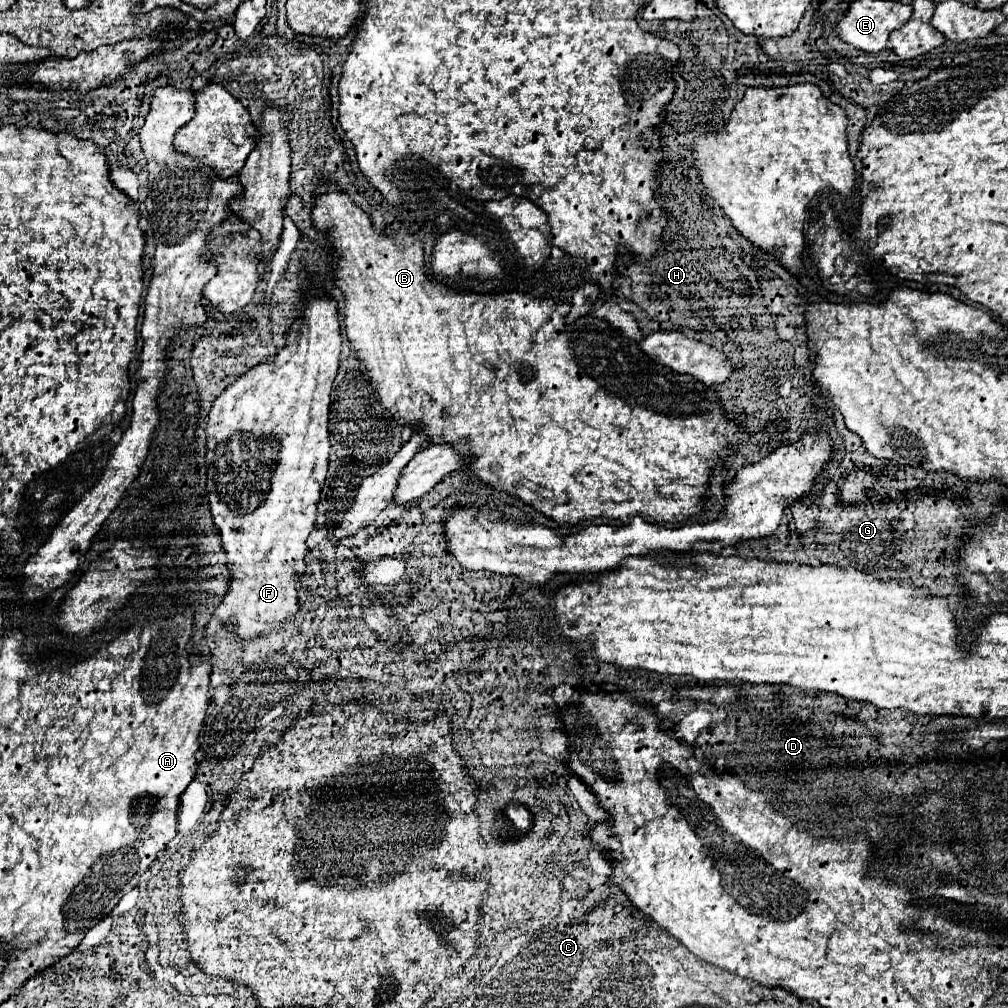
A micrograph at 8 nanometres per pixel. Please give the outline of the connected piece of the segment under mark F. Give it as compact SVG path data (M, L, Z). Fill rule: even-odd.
M309 283L309 287L305 289L305 309L303 309L303 319L295 319L289 333L287 333L287 341L283 345L283 349L275 355L275 357L267 357L261 365L255 365L253 369L249 369L247 373L243 373L233 385L229 385L215 401L213 407L209 411L209 421L207 421L207 487L213 491L213 499L209 499L211 505L211 513L213 513L213 521L215 527L223 539L223 549L227 551L227 567L231 573L231 585L227 595L223 597L221 605L215 609L205 635L215 635L223 625L233 623L237 629L237 637L241 639L251 639L257 635L263 635L271 629L275 629L281 621L285 621L287 617L297 613L297 579L299 575L305 571L305 555L307 555L307 537L311 533L311 529L315 527L315 511L317 511L317 503L321 497L321 489L327 477L327 465L329 465L329 405L331 405L331 387L337 375L337 367L339 367L339 355L341 355L341 323L339 323L339 307L337 301L327 297L315 283Z

